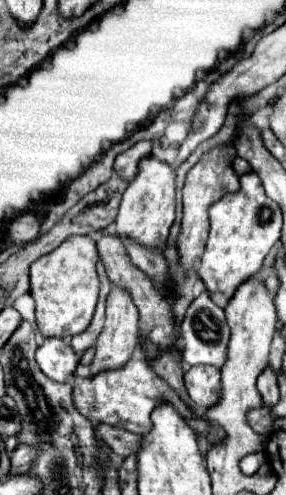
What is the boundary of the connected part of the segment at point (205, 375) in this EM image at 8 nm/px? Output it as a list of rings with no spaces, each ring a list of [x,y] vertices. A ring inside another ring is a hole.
[[[191,366],[185,372],[185,388],[191,396],[191,400],[201,408],[209,408],[219,398],[219,370],[211,366]]]

